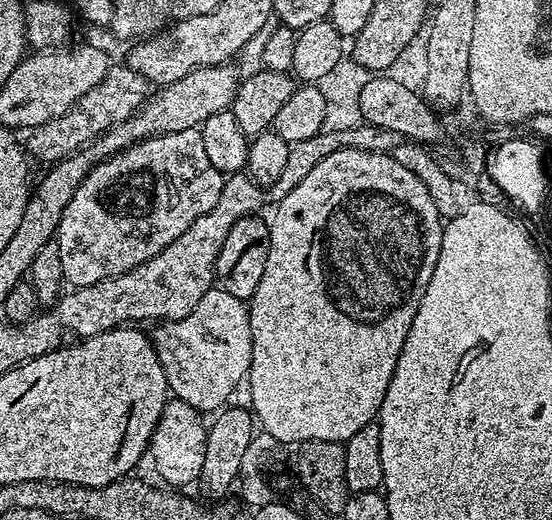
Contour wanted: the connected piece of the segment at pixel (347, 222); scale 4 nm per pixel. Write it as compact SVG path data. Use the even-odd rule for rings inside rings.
M341 149L333 151L327 158L321 159L309 175L302 179L301 183L294 187L289 195L285 195L281 201L274 206L275 218L270 218L271 242L269 243L269 259L265 259L265 275L261 275L261 283L257 283L257 291L251 296L249 310L252 329L252 363L249 374L249 384L251 383L251 402L250 408L261 426L262 432L276 441L280 446L288 445L294 447L301 444L302 441L337 441L345 443L361 427L372 424L378 418L379 408L385 399L385 391L389 391L389 383L393 379L393 371L397 367L397 359L401 355L401 347L405 347L405 335L409 335L409 327L413 327L413 319L417 315L417 307L421 307L421 299L425 295L425 287L429 287L429 279L433 279L433 267L437 267L437 255L441 251L441 239L443 238L444 222L439 221L440 206L435 204L433 195L427 190L427 185L409 171L399 162L398 156L388 155L387 153L370 153L367 150Z

